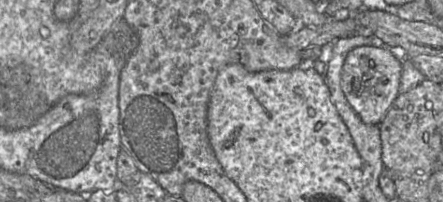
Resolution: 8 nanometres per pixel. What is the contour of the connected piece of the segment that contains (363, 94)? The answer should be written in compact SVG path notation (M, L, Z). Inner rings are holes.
M380 43L358 46L347 54L341 86L350 106L364 123L379 125L399 94L403 56Z

